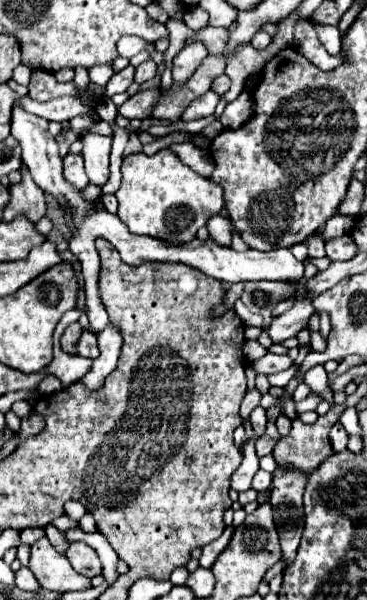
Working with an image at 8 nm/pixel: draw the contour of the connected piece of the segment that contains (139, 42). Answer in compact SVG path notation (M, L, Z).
M127 35L127 37L121 37L121 39L117 41L117 53L119 53L121 57L133 57L135 53L139 53L139 51L143 51L143 49L149 51L151 59L153 59L157 65L163 63L163 55L155 51L155 45L143 41L141 37L131 37L131 35Z

